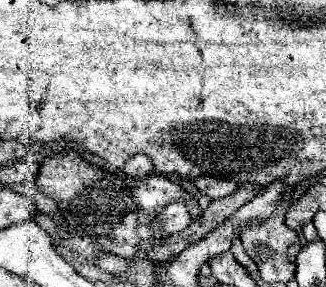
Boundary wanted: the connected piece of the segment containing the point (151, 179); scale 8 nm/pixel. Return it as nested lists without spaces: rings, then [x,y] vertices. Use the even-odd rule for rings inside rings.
[[[150,173],[146,177],[136,179],[132,185],[132,191],[134,191],[134,201],[144,211],[160,209],[160,207],[172,203],[174,199],[186,199],[186,203],[190,205],[192,217],[198,217],[202,213],[198,201],[192,195],[188,195],[178,183],[172,183],[168,177],[162,177],[162,175]]]

